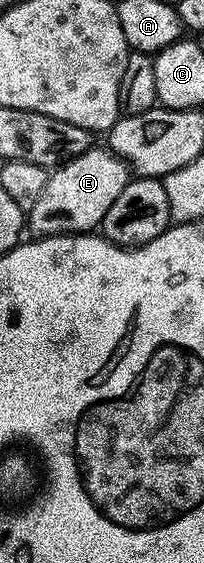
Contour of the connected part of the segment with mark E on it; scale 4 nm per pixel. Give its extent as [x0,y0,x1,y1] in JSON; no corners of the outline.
[25,145,129,237]

